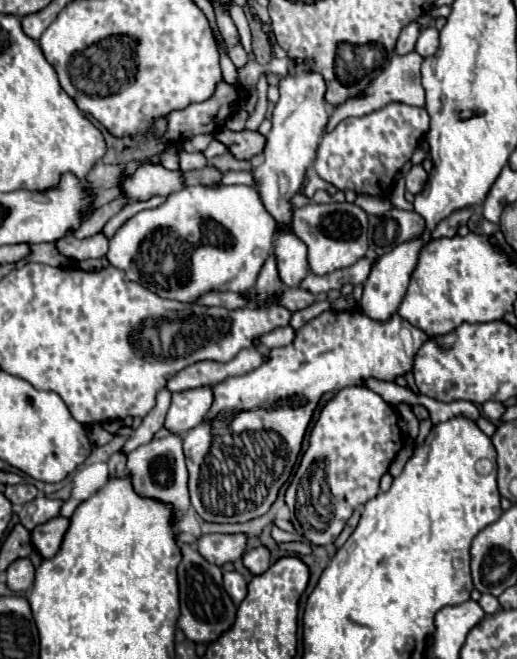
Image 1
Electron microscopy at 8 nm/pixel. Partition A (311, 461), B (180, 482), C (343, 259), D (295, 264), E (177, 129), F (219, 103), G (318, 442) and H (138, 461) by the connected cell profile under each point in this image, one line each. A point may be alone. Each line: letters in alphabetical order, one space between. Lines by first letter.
A G
B H
C
D
E F

